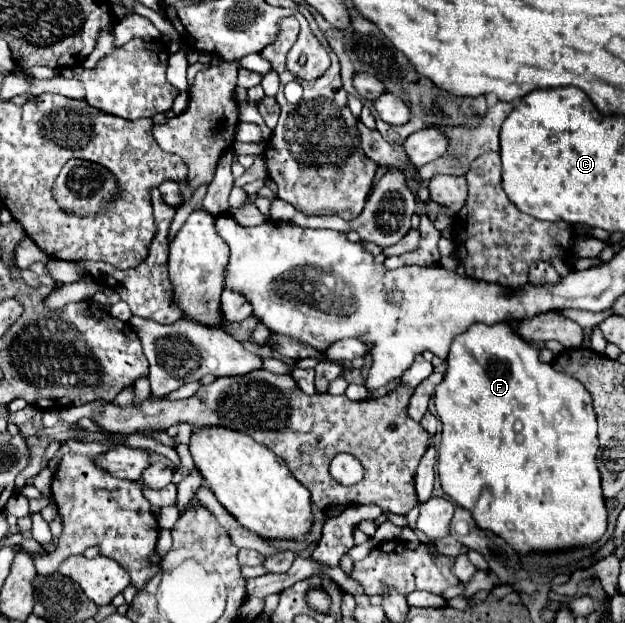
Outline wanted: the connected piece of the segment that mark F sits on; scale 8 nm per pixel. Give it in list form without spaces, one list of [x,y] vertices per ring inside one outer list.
[[[473,324],[469,332],[463,332],[455,336],[449,356],[447,356],[447,372],[443,382],[435,388],[435,408],[437,416],[443,422],[443,434],[441,434],[441,446],[439,446],[439,478],[445,494],[453,498],[463,508],[469,508],[477,526],[483,530],[491,530],[497,536],[505,538],[517,552],[531,552],[531,550],[563,550],[583,544],[593,544],[599,540],[607,530],[607,508],[601,494],[601,480],[597,470],[597,420],[591,406],[591,394],[579,380],[555,372],[551,364],[539,360],[539,348],[533,344],[527,344],[527,340],[519,340],[515,336],[515,324]]]

